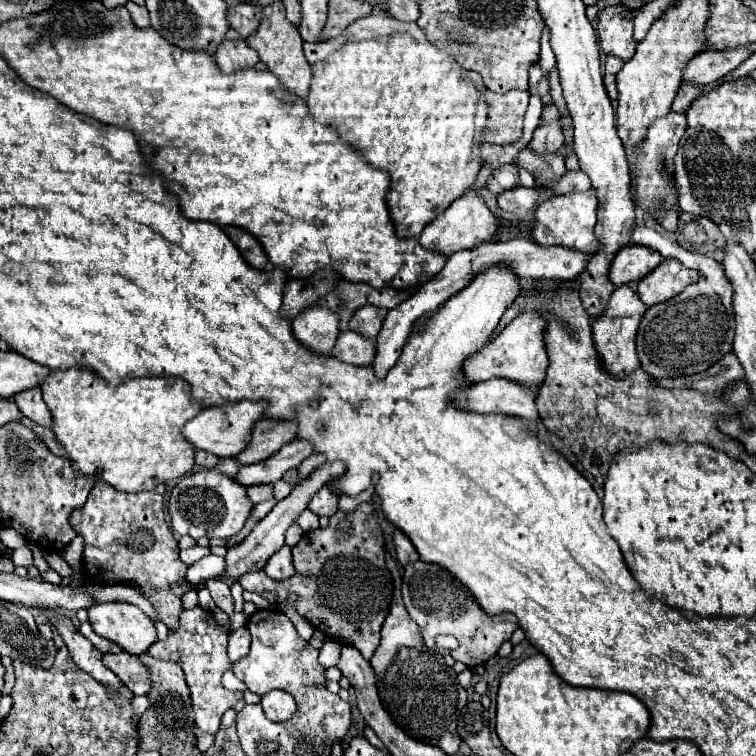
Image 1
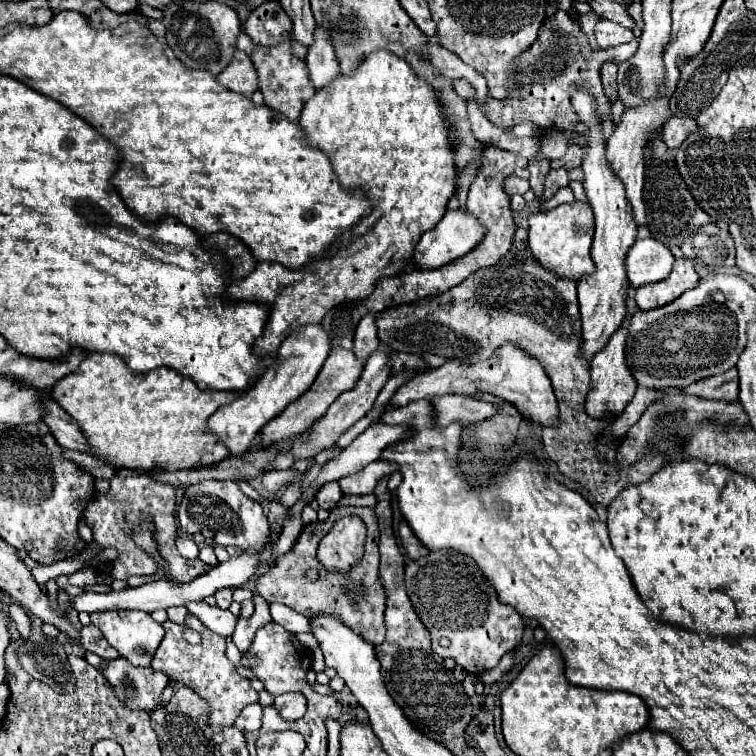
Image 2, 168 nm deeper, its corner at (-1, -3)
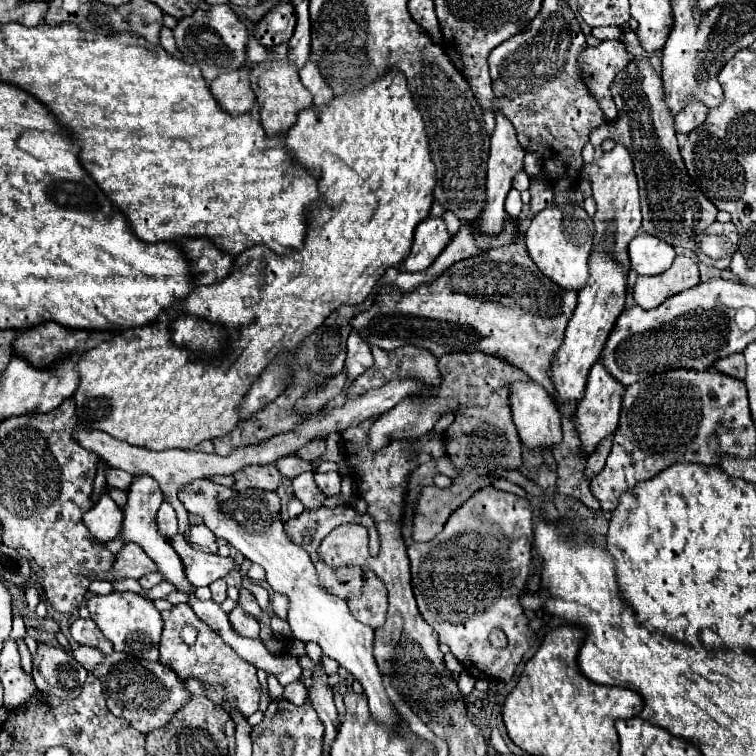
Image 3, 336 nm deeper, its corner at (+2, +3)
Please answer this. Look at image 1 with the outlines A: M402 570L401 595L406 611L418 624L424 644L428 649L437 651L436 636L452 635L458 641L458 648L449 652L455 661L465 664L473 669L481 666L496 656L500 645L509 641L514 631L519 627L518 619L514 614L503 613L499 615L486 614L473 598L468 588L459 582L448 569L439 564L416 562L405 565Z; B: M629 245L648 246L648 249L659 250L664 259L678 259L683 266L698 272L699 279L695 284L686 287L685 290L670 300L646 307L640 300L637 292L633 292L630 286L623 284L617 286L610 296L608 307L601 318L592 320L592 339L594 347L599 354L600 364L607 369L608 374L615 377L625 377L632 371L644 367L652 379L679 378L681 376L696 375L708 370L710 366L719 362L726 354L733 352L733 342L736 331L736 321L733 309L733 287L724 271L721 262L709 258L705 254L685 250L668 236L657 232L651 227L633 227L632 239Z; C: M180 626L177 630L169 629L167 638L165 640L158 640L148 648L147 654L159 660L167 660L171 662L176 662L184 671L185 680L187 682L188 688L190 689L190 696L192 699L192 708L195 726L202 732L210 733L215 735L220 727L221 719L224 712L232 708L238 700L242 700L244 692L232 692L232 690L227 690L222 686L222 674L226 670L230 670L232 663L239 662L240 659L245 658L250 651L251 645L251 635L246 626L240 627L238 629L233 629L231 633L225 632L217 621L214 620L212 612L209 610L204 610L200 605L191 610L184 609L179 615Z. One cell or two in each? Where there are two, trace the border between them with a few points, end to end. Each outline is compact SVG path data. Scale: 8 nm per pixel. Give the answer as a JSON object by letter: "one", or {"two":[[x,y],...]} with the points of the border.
{"A":"one","B":{"two":[[647,307],[637,325],[634,342],[640,366]]},"C":{"two":[[229,633],[227,635],[226,653],[232,662]]}}

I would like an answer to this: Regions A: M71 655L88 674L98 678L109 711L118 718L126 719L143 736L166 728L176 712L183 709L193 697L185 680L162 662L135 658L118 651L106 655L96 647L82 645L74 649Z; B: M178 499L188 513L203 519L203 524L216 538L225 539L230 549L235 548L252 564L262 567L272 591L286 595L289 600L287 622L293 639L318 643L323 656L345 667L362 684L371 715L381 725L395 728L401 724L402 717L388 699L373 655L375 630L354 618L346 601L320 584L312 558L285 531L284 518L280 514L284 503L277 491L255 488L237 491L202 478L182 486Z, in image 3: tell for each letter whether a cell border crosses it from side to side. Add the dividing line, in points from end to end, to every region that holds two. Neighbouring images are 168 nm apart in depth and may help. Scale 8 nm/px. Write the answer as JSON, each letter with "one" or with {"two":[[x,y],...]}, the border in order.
{"A":"one","B":"one"}

